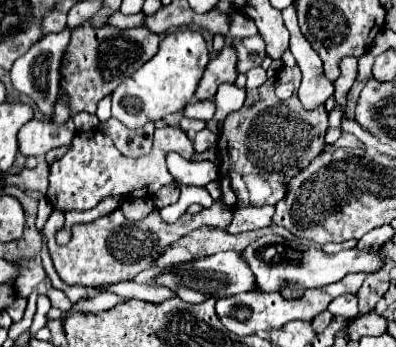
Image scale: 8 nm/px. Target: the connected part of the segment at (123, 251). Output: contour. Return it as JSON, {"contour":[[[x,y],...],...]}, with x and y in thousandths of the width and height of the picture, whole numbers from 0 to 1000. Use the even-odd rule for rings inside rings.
{"contour":[[[540,585],[530,602],[510,602],[495,620],[465,614],[439,648],[414,643],[404,631],[399,608],[379,614],[379,625],[364,625],[359,637],[328,637],[313,625],[313,614],[303,602],[293,602],[278,620],[247,625],[232,643],[182,648],[177,695],[167,706],[146,706],[136,677],[141,677],[141,666],[152,666],[162,654],[162,631],[152,625],[146,608],[131,608],[106,671],[121,689],[121,723],[126,723],[136,775],[167,821],[177,821],[177,827],[212,821],[212,827],[258,833],[258,827],[273,827],[273,821],[288,821],[303,810],[333,810],[338,793],[374,775],[369,741],[374,741],[374,758],[384,758],[394,741],[409,735],[409,723],[424,706],[434,706],[439,695],[449,695],[455,683],[475,677],[480,666],[490,666],[510,648],[571,660],[581,648],[581,625],[586,625],[586,602],[576,602],[576,597],[561,602],[551,585]]]}

